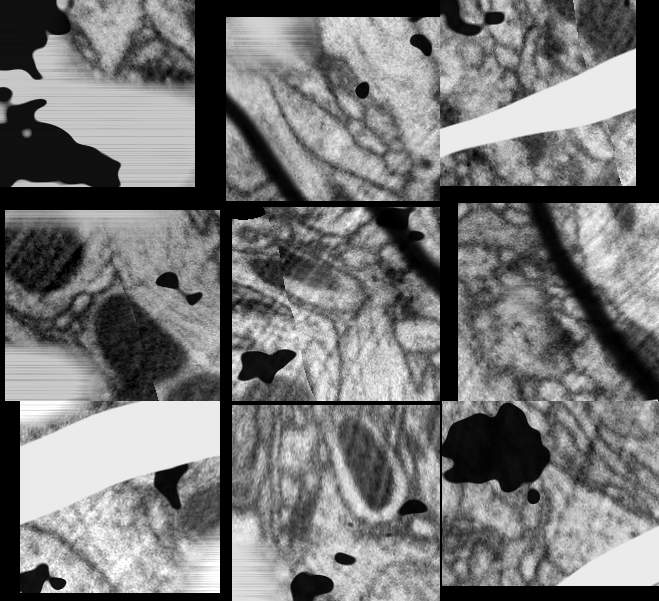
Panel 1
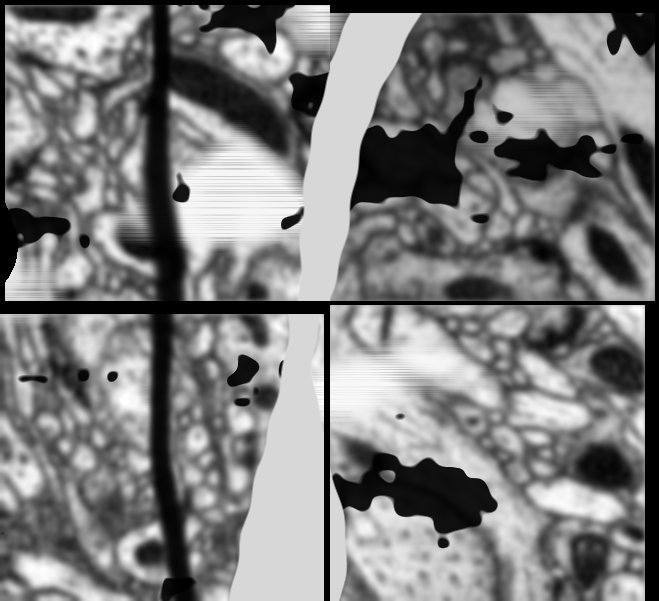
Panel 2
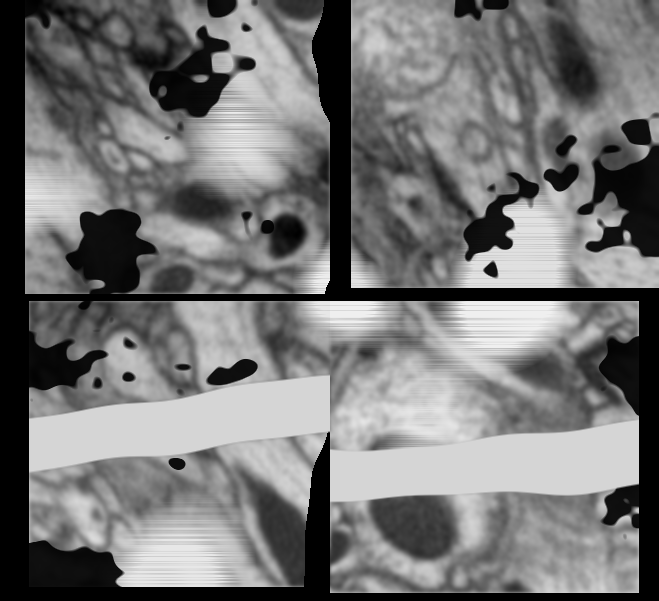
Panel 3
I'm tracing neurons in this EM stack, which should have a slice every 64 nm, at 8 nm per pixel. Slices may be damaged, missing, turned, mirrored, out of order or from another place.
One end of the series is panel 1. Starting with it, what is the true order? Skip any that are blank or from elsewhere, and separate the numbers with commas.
1, 3, 2

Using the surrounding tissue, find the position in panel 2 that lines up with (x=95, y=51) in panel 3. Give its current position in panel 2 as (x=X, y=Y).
(x=482, y=350)

